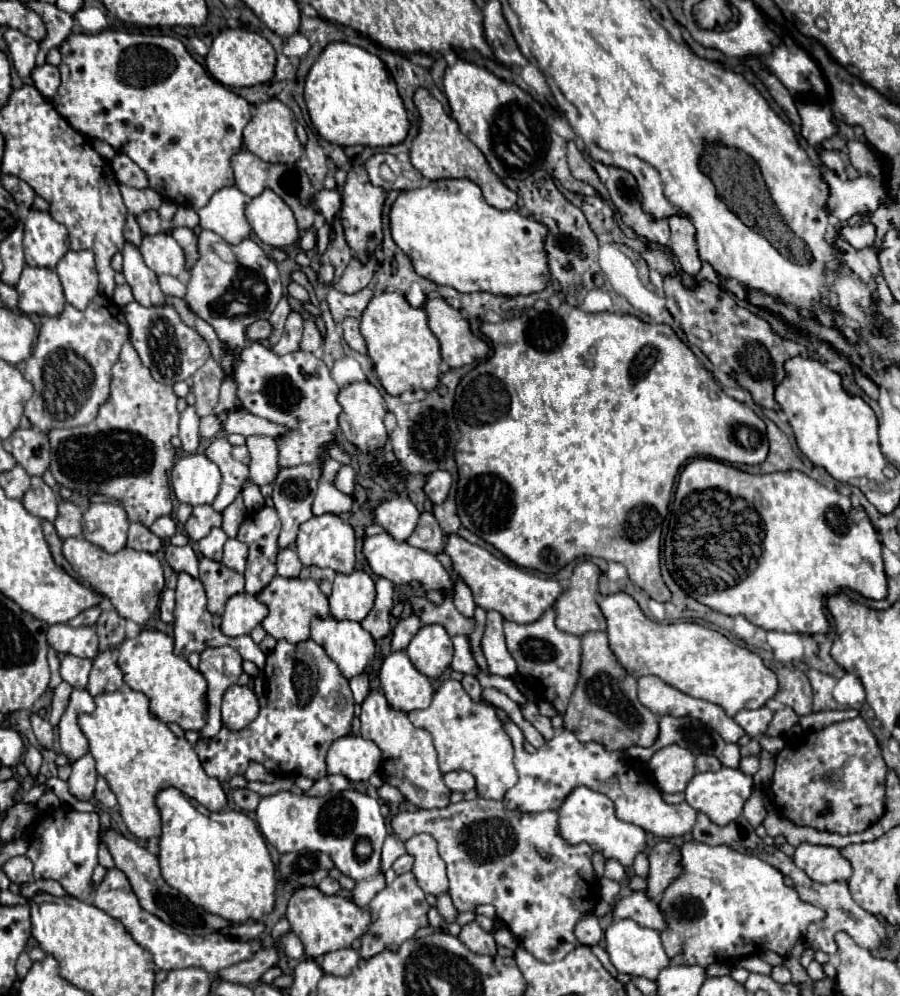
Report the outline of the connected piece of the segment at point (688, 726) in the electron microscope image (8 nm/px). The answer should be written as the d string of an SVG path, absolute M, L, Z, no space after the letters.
M674 716L660 718L660 734L658 740L654 742L654 748L630 748L628 754L638 760L650 760L650 756L658 748L670 744L678 744L690 750L692 754L716 756L726 768L738 768L740 764L738 744L726 744L716 732L710 732L706 724L698 724L698 720L674 718Z

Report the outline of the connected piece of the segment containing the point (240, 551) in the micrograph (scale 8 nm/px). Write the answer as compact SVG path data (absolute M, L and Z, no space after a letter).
M228 540L224 544L222 564L228 566L230 570L234 570L238 574L244 574L246 558L248 558L248 546L244 542L240 542L240 540Z

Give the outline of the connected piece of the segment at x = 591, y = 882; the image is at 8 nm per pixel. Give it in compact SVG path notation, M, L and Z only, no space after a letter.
M476 798L434 810L404 810L394 814L390 824L394 836L402 842L422 832L434 836L438 842L438 854L448 868L450 896L458 912L470 912L480 904L492 904L496 908L496 918L508 926L518 946L542 962L562 960L576 948L574 926L582 914L592 912L598 904L600 886L590 862L594 850L588 844L566 844L558 836L558 814L554 810L526 814L508 810L498 800Z

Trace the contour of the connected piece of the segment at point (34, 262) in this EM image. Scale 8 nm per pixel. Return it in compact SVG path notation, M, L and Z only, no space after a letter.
M30 210L24 220L24 256L34 268L56 268L68 252L68 232L48 212Z

